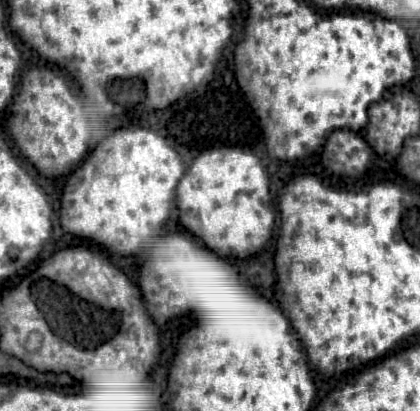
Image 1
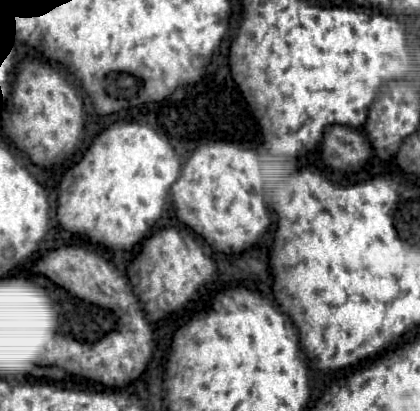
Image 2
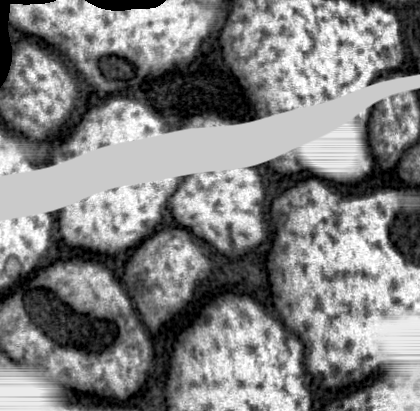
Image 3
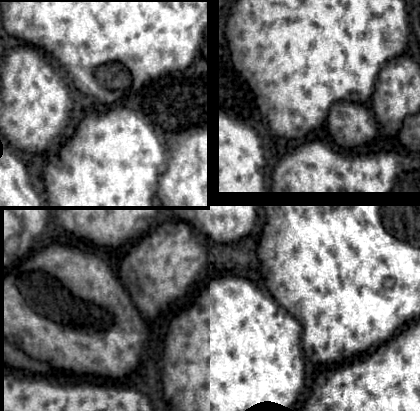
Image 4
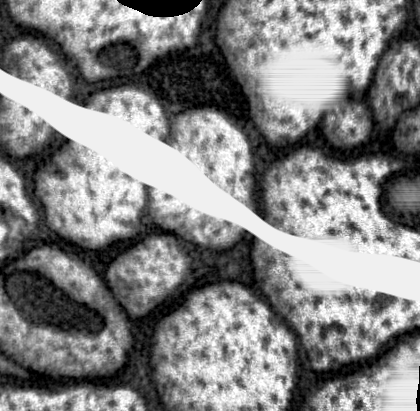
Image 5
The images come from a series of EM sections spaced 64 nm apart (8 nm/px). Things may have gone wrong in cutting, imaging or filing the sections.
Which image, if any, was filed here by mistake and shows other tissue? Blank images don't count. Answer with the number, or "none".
none

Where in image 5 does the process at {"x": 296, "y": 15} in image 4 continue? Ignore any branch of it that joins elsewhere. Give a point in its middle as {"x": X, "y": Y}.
{"x": 296, "y": 37}

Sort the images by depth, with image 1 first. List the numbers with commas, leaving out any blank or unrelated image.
1, 2, 3, 4, 5

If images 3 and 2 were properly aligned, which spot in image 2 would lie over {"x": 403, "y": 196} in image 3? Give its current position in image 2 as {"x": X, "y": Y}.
{"x": 399, "y": 180}

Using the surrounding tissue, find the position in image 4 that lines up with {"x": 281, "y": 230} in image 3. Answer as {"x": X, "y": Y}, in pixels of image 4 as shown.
{"x": 277, "y": 217}

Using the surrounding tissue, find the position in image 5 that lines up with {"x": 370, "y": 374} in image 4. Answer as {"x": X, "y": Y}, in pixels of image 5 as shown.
{"x": 364, "y": 390}

